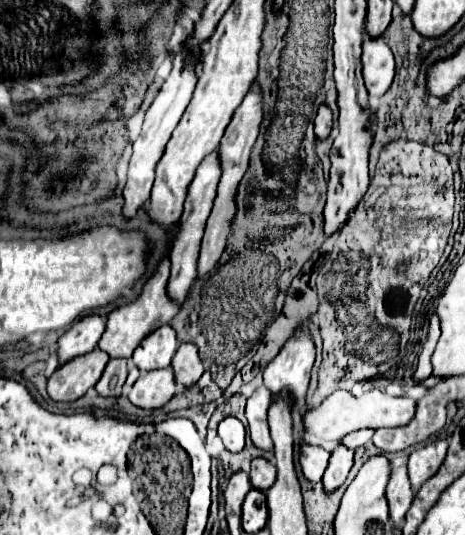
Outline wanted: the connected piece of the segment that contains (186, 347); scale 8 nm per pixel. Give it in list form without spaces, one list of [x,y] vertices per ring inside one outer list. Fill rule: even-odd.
[[[181,343],[173,363],[171,363],[173,371],[175,371],[175,381],[179,385],[193,385],[201,375],[203,375],[203,363],[199,359],[199,351],[193,343]]]

